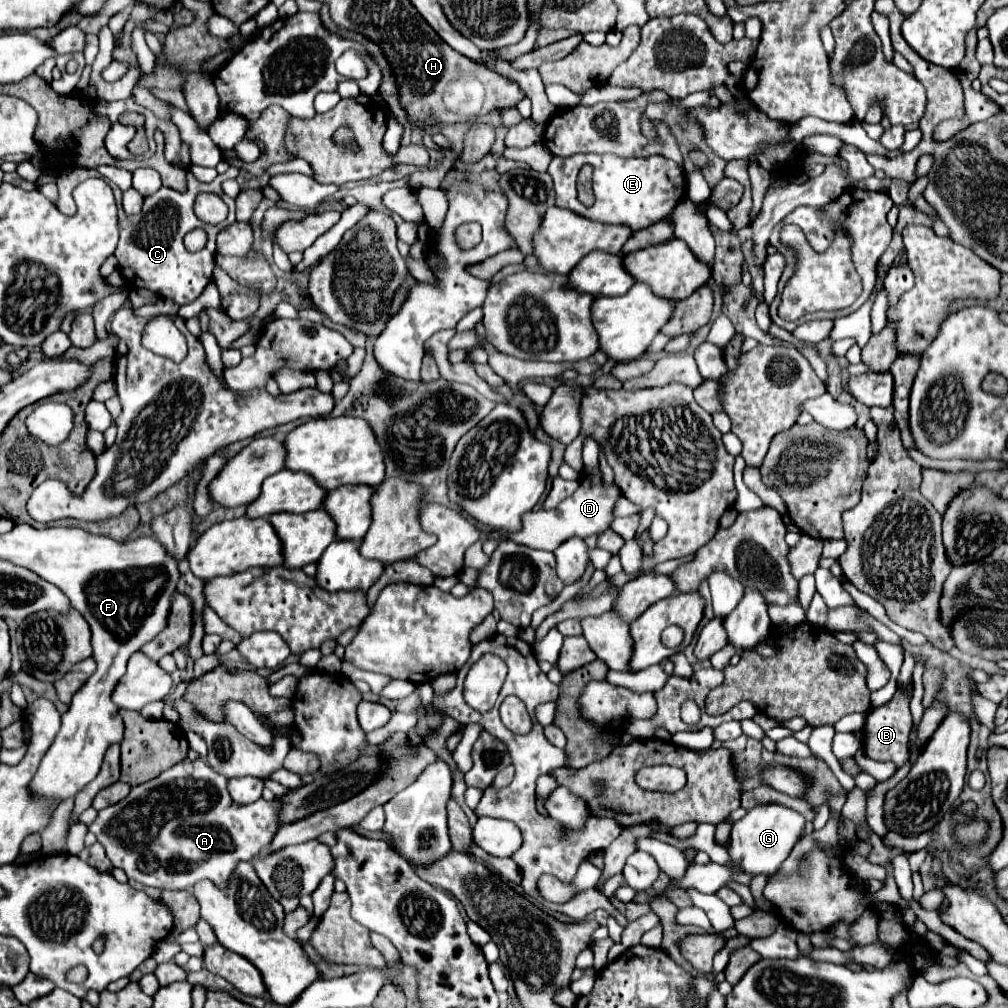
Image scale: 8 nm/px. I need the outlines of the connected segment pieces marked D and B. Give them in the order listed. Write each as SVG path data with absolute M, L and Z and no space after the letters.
M583 477L581 483L579 483L579 489L567 497L567 501L559 503L555 509L551 511L531 511L531 513L525 513L523 517L523 527L519 533L513 533L509 535L511 541L519 543L519 545L527 545L531 549L543 549L543 551L555 551L565 539L569 537L589 537L589 535L599 535L603 533L613 515L613 505L619 497L619 489L615 485L611 487L601 487L601 477Z
M895 693L895 697L869 711L865 721L863 749L867 757L877 761L893 761L895 767L903 767L907 761L907 741L911 731L909 695Z

